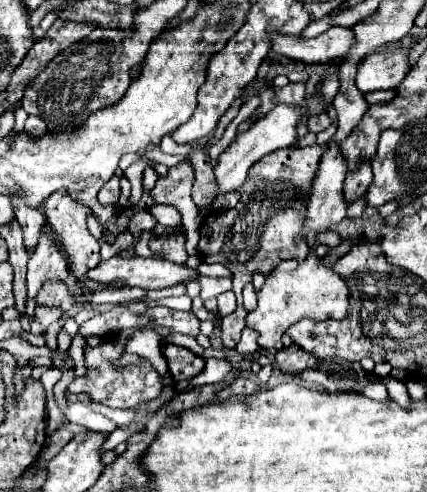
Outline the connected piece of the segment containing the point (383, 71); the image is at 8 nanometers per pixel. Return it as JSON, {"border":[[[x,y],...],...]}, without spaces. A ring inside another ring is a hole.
{"border":[[[386,46],[382,52],[374,52],[358,64],[356,88],[364,94],[372,90],[394,90],[408,72],[408,48]]]}

